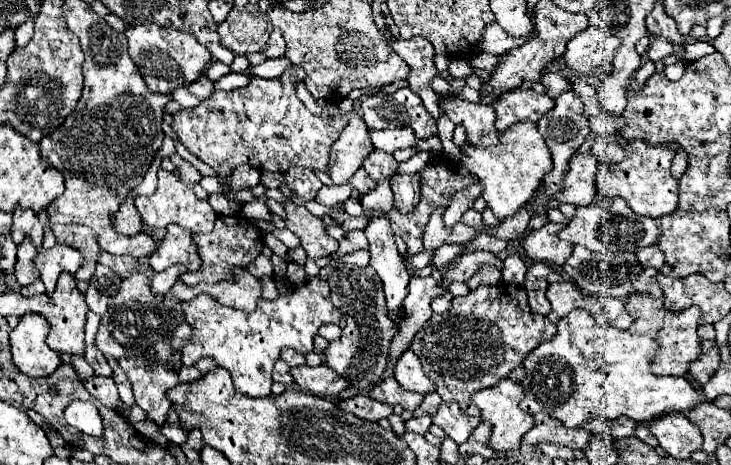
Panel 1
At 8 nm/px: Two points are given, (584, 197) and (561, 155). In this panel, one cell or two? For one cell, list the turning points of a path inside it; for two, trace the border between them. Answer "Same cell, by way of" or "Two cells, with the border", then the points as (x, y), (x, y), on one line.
Two cells, with the border (553, 198), (553, 196), (557, 195), (557, 192), (561, 191), (564, 175), (565, 172), (568, 170), (568, 163)

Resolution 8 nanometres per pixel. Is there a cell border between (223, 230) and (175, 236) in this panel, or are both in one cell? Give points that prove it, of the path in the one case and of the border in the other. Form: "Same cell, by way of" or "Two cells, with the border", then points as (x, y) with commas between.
Two cells, with the border (186, 271), (196, 272), (201, 265), (201, 259), (198, 255), (196, 244), (192, 241), (192, 234)

